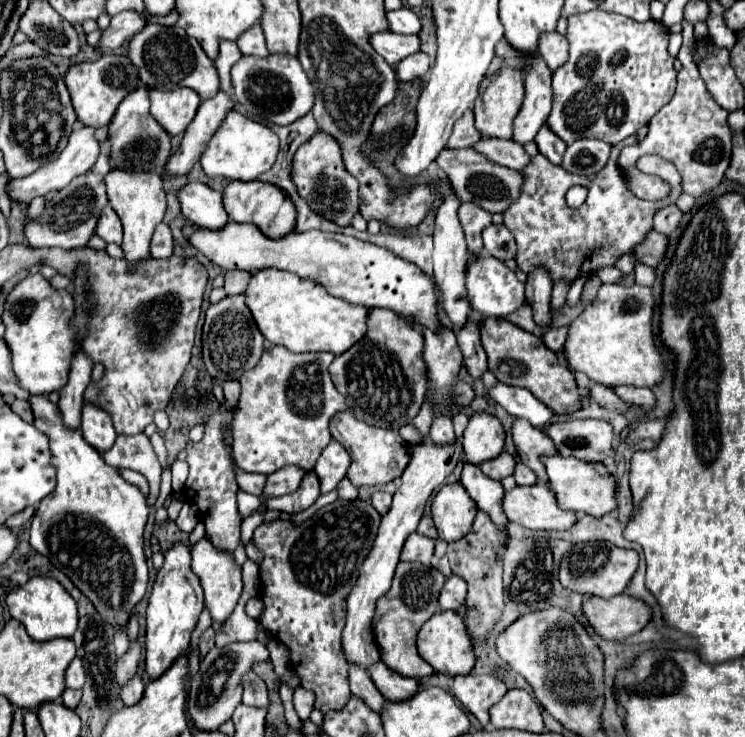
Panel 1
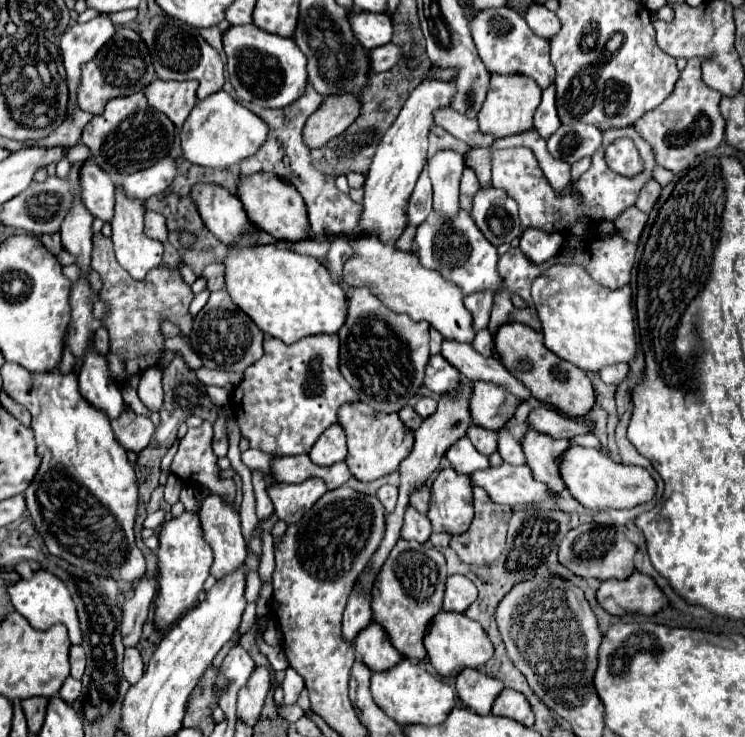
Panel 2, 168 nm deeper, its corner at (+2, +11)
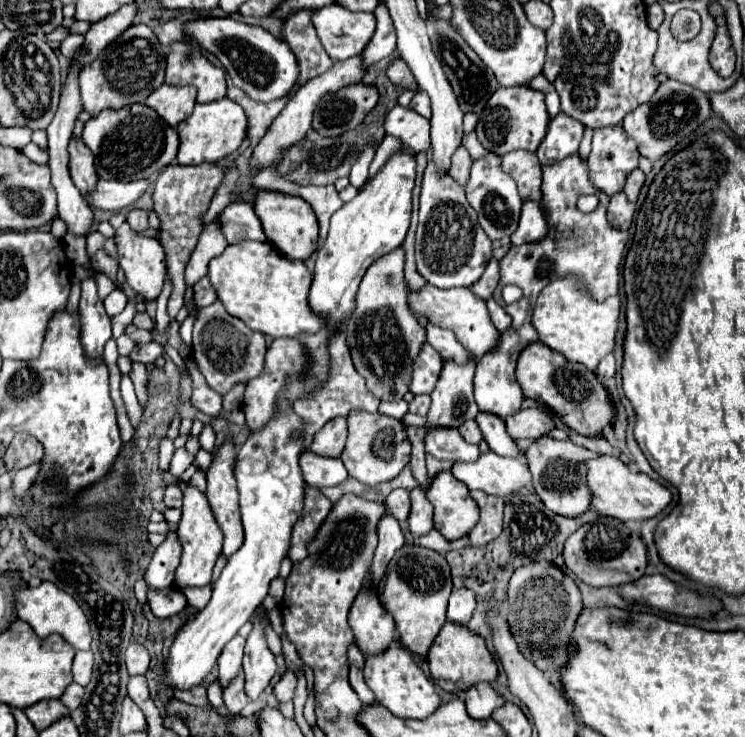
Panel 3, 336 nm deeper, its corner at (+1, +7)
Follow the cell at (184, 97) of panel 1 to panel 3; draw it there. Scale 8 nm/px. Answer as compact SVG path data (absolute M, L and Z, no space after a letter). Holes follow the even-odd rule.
M161 85L145 99L145 105L155 109L171 127L177 127L183 119L187 119L193 113L195 97L197 89L193 85Z

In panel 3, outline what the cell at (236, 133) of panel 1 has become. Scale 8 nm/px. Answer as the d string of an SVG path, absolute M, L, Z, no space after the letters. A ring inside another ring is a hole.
M223 97L213 103L197 103L191 117L181 121L181 125L177 127L181 145L175 159L179 165L217 163L233 155L241 147L241 143L247 139L247 127L249 127L249 121L243 107L229 97Z

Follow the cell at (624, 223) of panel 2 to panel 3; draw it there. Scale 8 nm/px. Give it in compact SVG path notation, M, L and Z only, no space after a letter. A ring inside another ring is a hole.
M617 193L611 197L609 209L607 209L609 223L619 231L629 231L635 219L635 205L625 197L625 193Z

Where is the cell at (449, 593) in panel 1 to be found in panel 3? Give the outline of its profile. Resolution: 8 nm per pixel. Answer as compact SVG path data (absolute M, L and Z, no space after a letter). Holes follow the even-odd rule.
M467 587L453 589L449 597L449 607L447 607L447 621L457 625L467 625L475 611L475 605L477 605L477 599L471 589Z

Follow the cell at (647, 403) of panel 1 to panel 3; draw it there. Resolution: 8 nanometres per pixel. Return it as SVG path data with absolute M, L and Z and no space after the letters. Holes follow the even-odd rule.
M613 355L605 357L605 359L601 361L601 365L597 367L597 371L599 371L599 375L603 375L603 377L615 377L615 357L613 357Z

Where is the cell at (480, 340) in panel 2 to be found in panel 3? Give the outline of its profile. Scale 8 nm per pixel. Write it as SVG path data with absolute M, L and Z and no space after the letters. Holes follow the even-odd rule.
M493 299L487 303L489 307L489 315L491 315L491 323L495 325L497 331L505 331L511 325L511 317L503 311L503 307L499 307Z

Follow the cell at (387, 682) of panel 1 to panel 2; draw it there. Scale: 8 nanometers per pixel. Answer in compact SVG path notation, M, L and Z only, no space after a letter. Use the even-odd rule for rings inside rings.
M372 621L368 629L360 631L360 637L354 641L354 649L358 653L358 659L372 671L388 669L388 665L396 665L396 661L402 657L390 643L384 627L380 627L376 621Z

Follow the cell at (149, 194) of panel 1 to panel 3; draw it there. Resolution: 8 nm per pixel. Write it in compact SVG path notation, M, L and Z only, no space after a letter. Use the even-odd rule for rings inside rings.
M123 223L115 231L115 243L117 243L117 255L119 255L119 265L127 277L127 283L133 287L135 293L143 295L147 301L157 299L161 289L163 289L163 279L165 279L165 251L157 239L139 235L129 227L129 223Z

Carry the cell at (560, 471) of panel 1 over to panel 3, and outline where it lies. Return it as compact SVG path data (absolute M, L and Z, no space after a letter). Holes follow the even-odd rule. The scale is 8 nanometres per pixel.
M599 455L597 459L585 461L585 465L587 465L587 487L591 491L591 507L601 515L609 515L619 521L631 519L639 521L657 515L671 501L669 489L665 489L661 483L653 481L645 473L629 471L629 467L615 457Z

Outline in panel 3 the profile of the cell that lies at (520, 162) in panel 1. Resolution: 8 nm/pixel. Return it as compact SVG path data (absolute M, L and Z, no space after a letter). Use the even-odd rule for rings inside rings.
M419 91L415 97L413 97L413 101L411 101L411 105L409 105L411 109L415 109L417 113L421 113L423 117L431 117L431 101L429 101L429 95L425 93L425 91Z

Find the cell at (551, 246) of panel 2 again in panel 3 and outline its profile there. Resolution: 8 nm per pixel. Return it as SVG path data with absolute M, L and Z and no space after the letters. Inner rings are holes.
M525 201L521 209L521 221L517 231L511 237L513 245L523 245L523 243L539 243L545 239L549 227L545 221L545 215L539 205L533 205L533 201Z

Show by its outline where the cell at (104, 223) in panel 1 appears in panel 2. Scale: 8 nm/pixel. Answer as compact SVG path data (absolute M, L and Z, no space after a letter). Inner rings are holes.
M92 159L82 163L80 189L86 209L94 217L110 223L114 217L114 183L108 173L104 173L98 165L92 165Z

